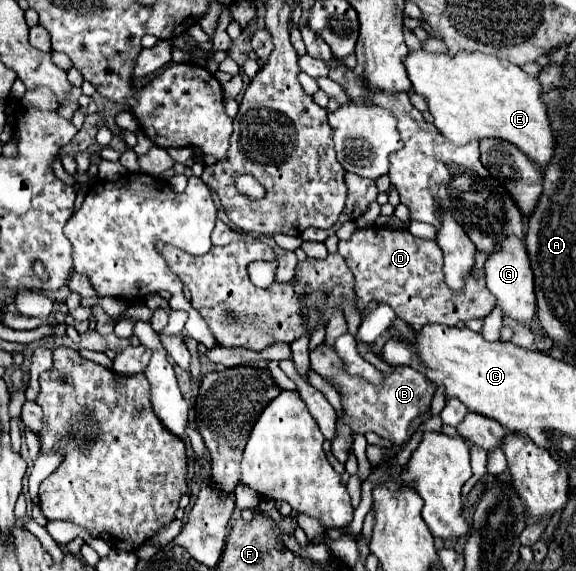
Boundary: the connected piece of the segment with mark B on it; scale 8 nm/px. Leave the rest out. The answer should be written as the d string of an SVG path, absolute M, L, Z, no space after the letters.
M320 344L316 350L310 352L310 364L320 376L332 378L340 386L344 418L338 420L338 434L332 442L332 454L340 464L346 464L348 444L352 442L354 434L374 432L386 438L392 446L404 444L410 438L412 422L430 410L430 402L436 392L436 388L432 388L432 382L414 368L394 368L394 374L386 376L384 388L376 392L372 384L364 384L364 380L352 380L352 376L344 376L344 372L340 372L340 360L336 352L332 352L332 348L324 344Z

